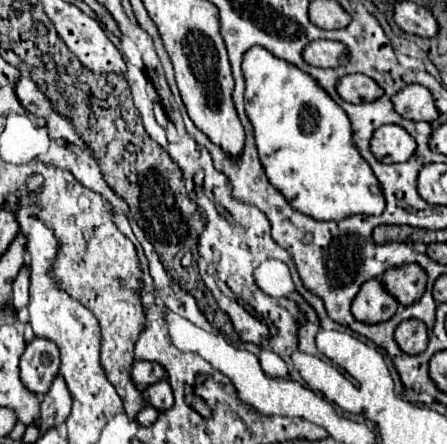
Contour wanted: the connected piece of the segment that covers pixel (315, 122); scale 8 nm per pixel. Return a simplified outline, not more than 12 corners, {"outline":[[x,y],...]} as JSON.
{"outline":[[245,53],[259,161],[317,221],[381,215],[349,117],[315,79]]}

